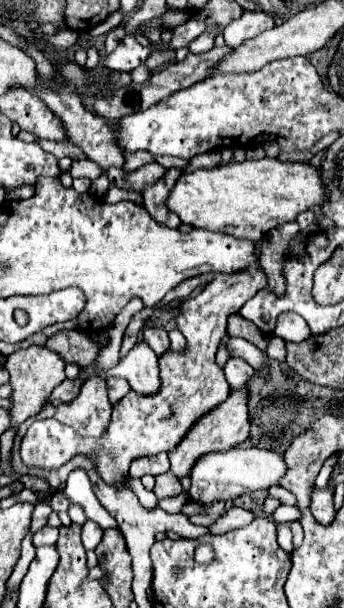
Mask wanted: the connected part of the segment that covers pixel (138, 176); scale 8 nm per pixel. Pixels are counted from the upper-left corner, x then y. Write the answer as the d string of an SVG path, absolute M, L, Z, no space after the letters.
M151 162L151 164L145 164L145 166L141 166L139 170L131 172L131 174L123 172L121 168L109 168L105 173L111 184L115 184L115 186L119 186L123 190L141 192L143 186L147 186L151 182L157 182L159 176L165 174L165 168L155 164L155 162Z

